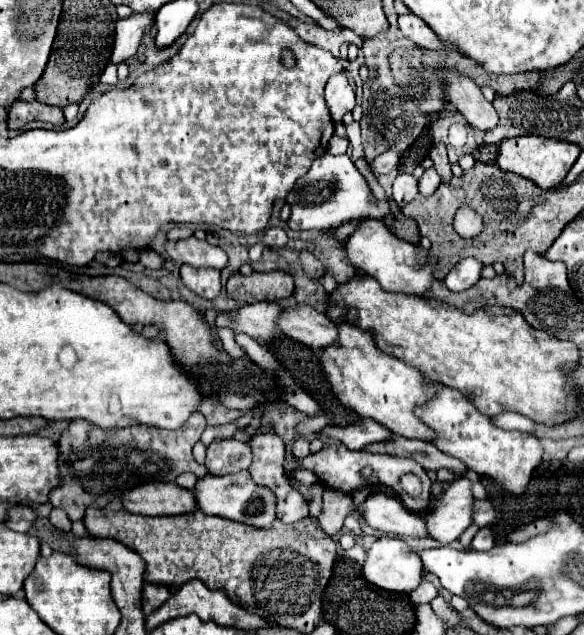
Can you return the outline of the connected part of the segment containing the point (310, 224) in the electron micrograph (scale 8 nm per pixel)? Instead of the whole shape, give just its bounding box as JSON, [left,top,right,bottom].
[288,152,390,230]

